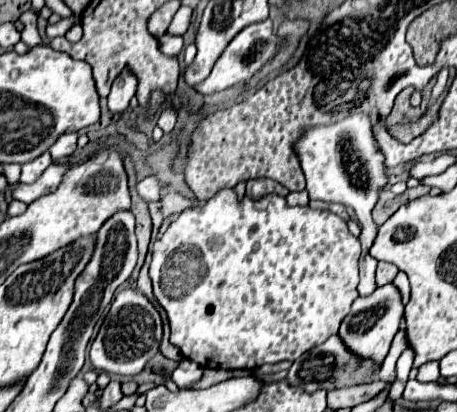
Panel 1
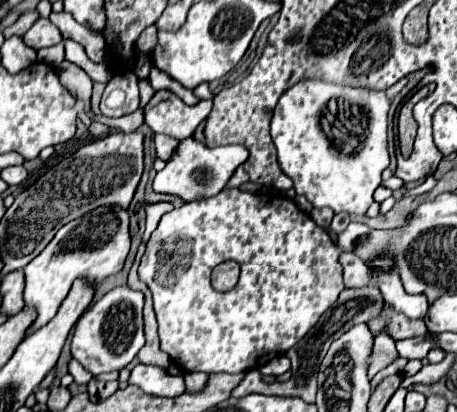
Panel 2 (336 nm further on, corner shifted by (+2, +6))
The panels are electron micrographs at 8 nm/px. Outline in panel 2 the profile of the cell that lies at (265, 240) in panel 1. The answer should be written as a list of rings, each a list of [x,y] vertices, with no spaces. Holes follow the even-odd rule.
[[[224,189],[206,201],[172,209],[160,219],[138,267],[140,281],[144,281],[154,295],[160,349],[184,371],[242,373],[266,365],[272,357],[296,345],[316,325],[320,315],[336,303],[336,297],[344,289],[338,255],[340,249],[328,233],[318,227],[308,213],[302,213],[294,201],[282,195],[262,201],[248,191]],[[226,259],[240,263],[242,273],[232,291],[218,293],[210,285],[210,273]]]

